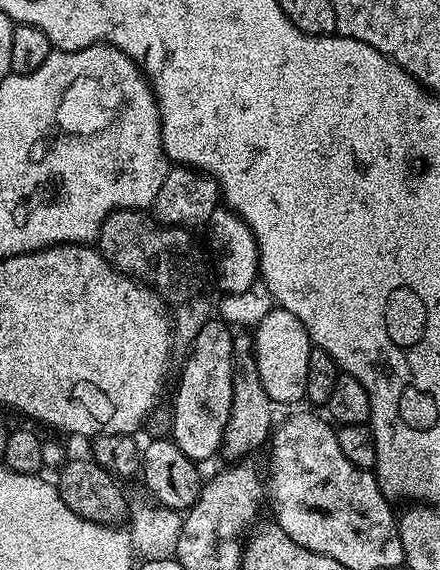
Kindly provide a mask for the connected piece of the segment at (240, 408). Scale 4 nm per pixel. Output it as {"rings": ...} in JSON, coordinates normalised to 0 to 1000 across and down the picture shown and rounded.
{"rings":[[[541,584],[532,589],[532,625],[527,626],[527,714],[518,732],[518,746],[509,753],[505,768],[502,796],[516,798],[516,807],[550,809],[575,791],[586,791],[607,779],[616,768],[618,751],[625,747],[623,735],[625,709],[614,705],[609,689],[600,689],[600,675],[591,668],[591,647],[582,647],[582,626],[577,625],[577,591],[568,584]]]}

